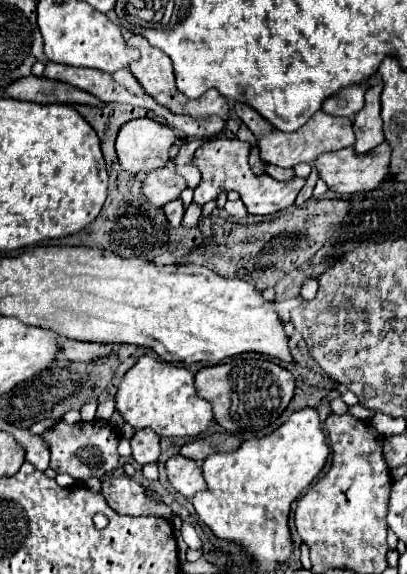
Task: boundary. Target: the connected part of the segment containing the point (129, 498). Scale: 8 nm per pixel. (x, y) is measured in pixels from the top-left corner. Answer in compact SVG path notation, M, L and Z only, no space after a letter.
M104 476L102 494L110 504L110 508L126 516L140 516L144 512L160 512L164 518L175 515L172 508L166 504L148 504L148 500L144 500L142 484L134 482L128 476L118 476L118 478Z

